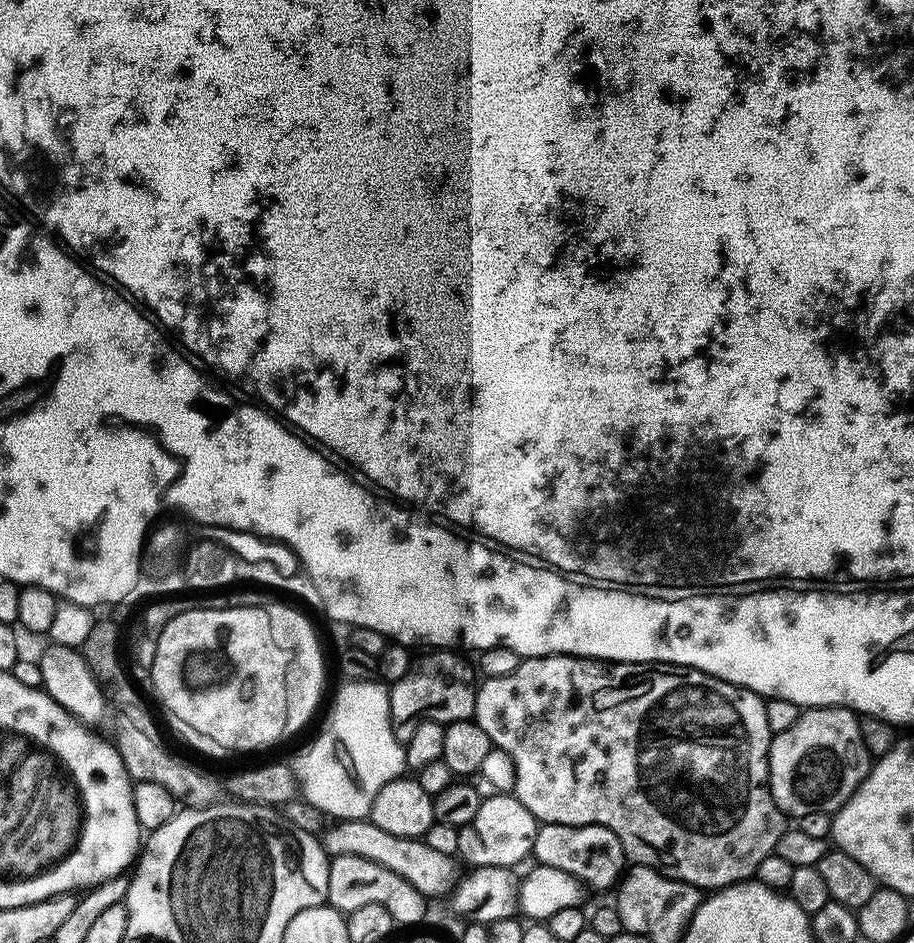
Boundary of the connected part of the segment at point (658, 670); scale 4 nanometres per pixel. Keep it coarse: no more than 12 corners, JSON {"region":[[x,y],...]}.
{"region":[[557,654],[481,679],[545,824],[699,890],[786,817],[765,701]]}

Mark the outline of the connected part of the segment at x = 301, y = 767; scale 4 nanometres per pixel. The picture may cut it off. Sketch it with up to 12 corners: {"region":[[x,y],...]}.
{"region":[[341,685],[294,771],[325,817],[363,820],[405,775],[389,689]]}

